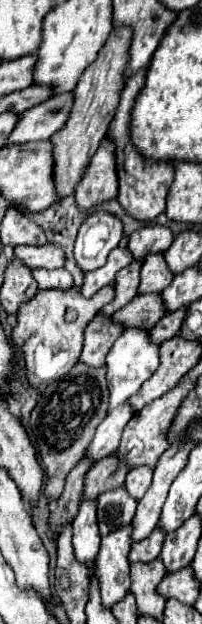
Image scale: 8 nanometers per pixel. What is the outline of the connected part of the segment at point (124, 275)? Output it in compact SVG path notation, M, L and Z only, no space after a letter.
M131 262L127 268L119 270L119 274L117 274L117 278L115 278L115 298L113 298L113 302L109 302L107 306L103 306L103 310L99 310L99 314L111 316L111 314L115 314L121 306L129 304L129 302L137 296L139 270L141 270L141 262Z

